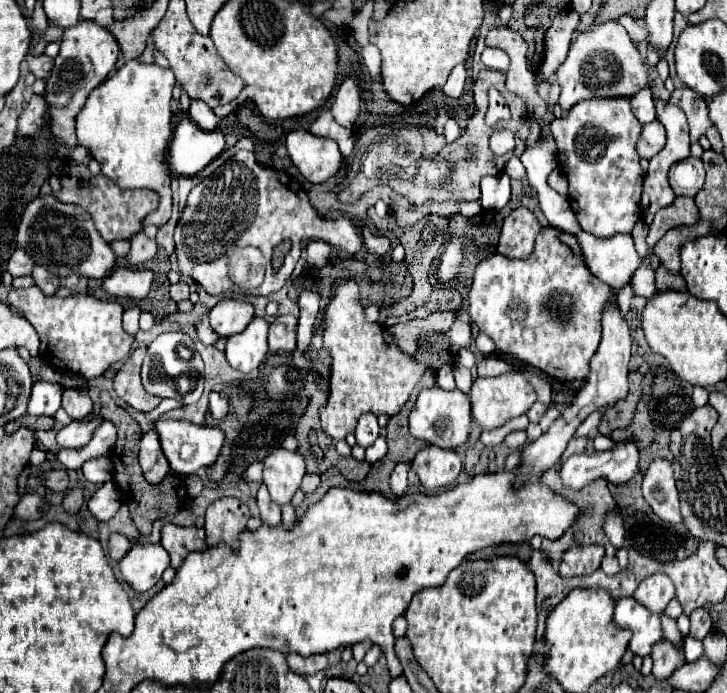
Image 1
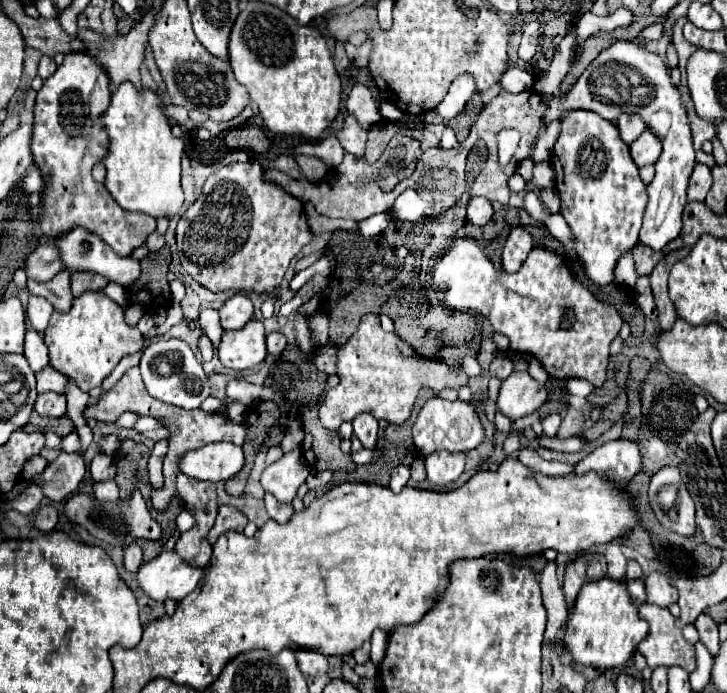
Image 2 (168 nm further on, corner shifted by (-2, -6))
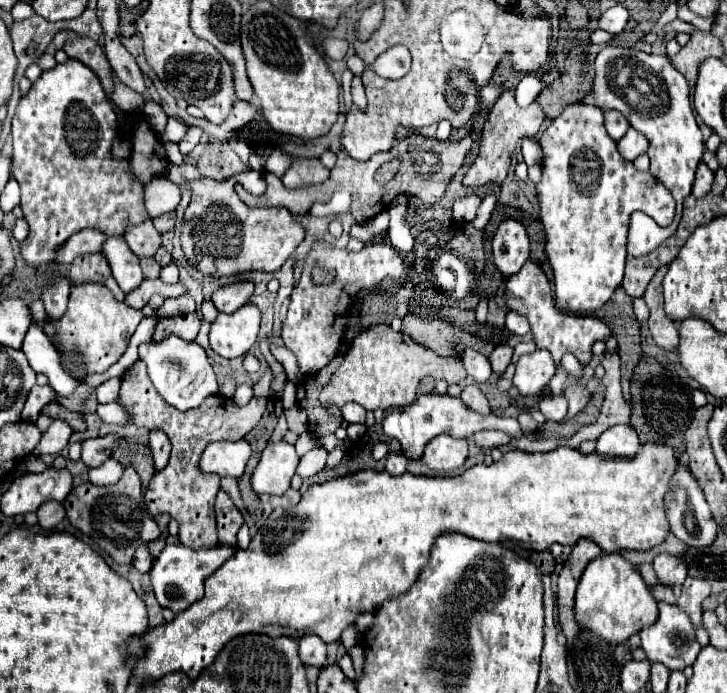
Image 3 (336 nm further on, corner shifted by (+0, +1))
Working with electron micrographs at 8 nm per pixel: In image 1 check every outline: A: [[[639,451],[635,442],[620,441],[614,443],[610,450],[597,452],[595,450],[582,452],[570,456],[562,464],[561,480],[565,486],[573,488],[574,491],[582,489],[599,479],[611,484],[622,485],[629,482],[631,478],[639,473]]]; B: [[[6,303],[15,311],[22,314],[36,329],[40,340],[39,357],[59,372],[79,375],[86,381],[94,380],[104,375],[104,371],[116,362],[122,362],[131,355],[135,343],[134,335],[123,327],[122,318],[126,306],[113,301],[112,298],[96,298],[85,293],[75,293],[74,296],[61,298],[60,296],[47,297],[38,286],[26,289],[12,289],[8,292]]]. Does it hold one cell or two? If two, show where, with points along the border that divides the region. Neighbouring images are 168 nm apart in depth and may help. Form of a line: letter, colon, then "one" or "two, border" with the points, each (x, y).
A: one
B: one

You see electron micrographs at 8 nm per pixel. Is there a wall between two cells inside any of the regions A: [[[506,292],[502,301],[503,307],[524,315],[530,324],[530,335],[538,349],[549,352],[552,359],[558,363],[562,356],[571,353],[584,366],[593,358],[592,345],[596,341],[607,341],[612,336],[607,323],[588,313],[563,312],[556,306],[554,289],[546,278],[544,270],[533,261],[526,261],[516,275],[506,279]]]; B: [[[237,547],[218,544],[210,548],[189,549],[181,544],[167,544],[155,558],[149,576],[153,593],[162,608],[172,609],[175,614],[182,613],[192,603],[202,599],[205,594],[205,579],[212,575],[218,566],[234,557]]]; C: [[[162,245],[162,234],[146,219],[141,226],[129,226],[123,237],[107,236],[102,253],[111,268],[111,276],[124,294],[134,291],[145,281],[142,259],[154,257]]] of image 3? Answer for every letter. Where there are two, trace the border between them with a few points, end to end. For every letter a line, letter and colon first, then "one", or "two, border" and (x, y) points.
A: one
B: one
C: two, border (123, 237), (129, 248), (141, 259)

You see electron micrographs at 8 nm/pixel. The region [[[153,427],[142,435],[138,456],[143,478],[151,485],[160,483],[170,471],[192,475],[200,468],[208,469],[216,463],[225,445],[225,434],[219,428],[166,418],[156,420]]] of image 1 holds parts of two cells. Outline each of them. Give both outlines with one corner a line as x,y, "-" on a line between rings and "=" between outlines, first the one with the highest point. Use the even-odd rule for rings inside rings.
166,418
156,420
153,427
158,434
163,453
166,455
167,465
177,474
197,474
198,469
208,469
213,466
225,445
225,434
219,428
197,426
188,421
=
155,429
142,435
138,460
143,478
151,485
160,483
171,471

